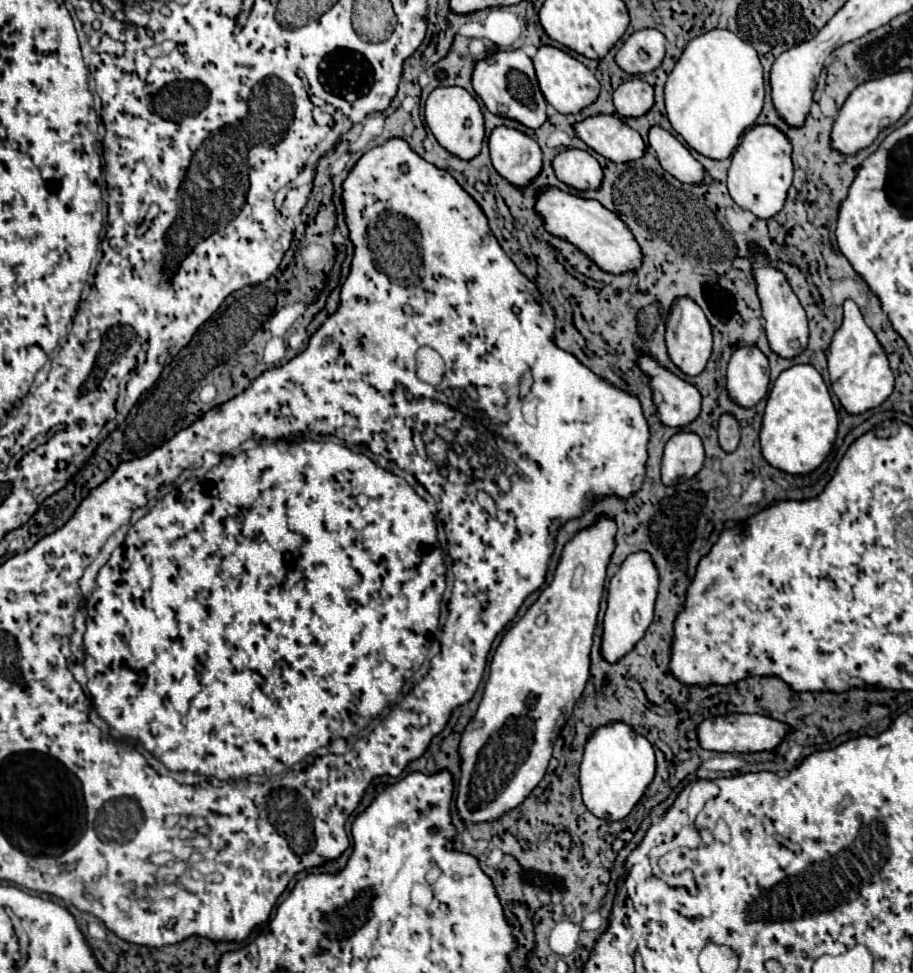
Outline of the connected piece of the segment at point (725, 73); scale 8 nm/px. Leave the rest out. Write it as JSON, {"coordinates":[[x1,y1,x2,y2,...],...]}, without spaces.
{"coordinates":[[728,29,694,37,666,81,666,111,678,135,700,155,726,159,764,105,764,69,756,49]]}

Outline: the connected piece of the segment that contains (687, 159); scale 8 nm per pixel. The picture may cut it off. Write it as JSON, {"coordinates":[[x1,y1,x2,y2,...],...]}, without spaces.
{"coordinates":[[660,125,650,127,648,143,654,149,654,155,660,161,660,165,670,175,678,177,682,183,698,183,702,181,702,177,706,177,702,165,692,157,692,153]]}

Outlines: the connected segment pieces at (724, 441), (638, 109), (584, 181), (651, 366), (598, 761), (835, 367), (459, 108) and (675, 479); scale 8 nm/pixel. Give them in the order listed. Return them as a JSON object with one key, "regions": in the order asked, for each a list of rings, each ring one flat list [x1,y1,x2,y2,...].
{"regions":[[[722,415,720,417,720,427,718,427,718,437,720,437,720,447,726,453,732,453,740,445,740,427,738,421,732,415]],[[634,77,614,91,614,107,622,117,640,117,654,105,654,89]],[[564,149,554,157,552,167,560,181,580,191,598,189,598,185,602,183,600,163,582,149]],[[640,357,638,365,652,377,654,405,664,425,686,427,700,415,702,395,694,385,656,365,652,357]],[[610,721,608,725,594,729,584,745,580,763,580,787,584,805,590,813,606,821,618,821,626,817,640,801,648,783,654,779,654,769,656,759,652,745,630,725,622,721]],[[854,301,844,303,844,323,834,333,828,355,828,371,832,391,850,415,860,415,868,409,882,405,894,389,894,375,888,367,886,353,880,347,876,335,864,323,862,313]],[[438,87,426,99,426,125,438,139,438,143,456,157,476,157,484,141,484,119,478,101,462,87]],[[676,433,664,449,662,483,672,487,686,479,692,479,704,465,704,447,694,433]]]}

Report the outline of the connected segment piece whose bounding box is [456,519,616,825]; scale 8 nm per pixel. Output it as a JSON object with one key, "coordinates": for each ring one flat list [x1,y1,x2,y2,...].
{"coordinates":[[600,519,594,527,580,531,570,543,566,543,552,583,540,593,538,601,526,611,526,615,502,637,490,663,484,697,476,715,466,725,458,747,462,775,458,781,456,811,464,823,474,825,498,821,504,813,522,805,532,789,542,781,552,757,554,741,588,681,592,635,604,589,606,565,610,561,610,553,614,551,614,533,614,521]]}

